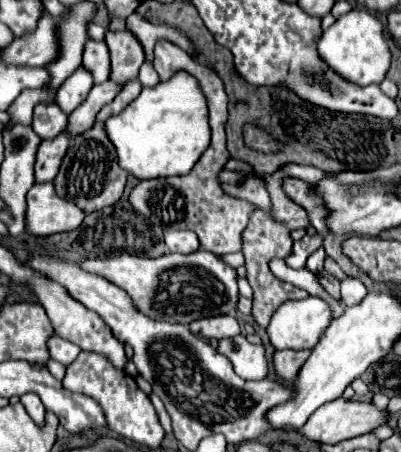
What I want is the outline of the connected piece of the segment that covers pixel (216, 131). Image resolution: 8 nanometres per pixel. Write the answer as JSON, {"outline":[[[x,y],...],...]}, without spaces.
{"outline":[[[156,41],[154,47],[154,67],[160,75],[160,79],[172,77],[174,71],[184,69],[192,73],[208,99],[210,109],[210,127],[212,127],[212,143],[196,163],[196,167],[188,175],[180,177],[158,177],[158,179],[144,179],[140,181],[128,201],[134,207],[136,213],[144,215],[150,225],[160,229],[190,229],[198,235],[202,249],[226,255],[242,251],[242,233],[250,221],[252,211],[256,209],[252,203],[244,199],[236,199],[228,193],[224,193],[222,183],[218,179],[218,173],[224,169],[224,165],[230,159],[230,153],[226,149],[226,121],[228,121],[228,95],[224,91],[224,83],[220,77],[206,65],[192,59],[188,53],[184,53],[180,47],[172,45],[170,41]]]}

